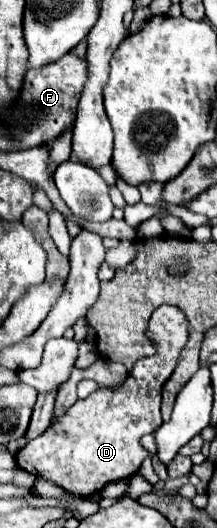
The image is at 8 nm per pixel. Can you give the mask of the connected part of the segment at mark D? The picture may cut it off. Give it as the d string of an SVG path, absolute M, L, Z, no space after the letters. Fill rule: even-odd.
M160 306L152 316L150 326L156 326L158 352L136 360L122 384L100 386L100 390L92 392L88 398L78 400L42 436L30 440L16 454L16 462L22 470L80 496L98 494L108 482L124 480L138 472L142 460L150 454L140 444L140 438L154 434L162 424L162 386L174 372L180 348L188 340L188 320L174 306Z

